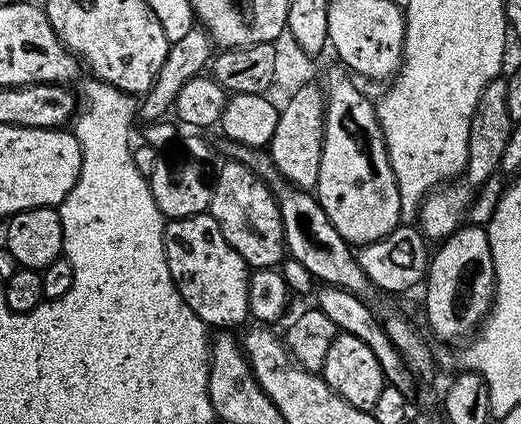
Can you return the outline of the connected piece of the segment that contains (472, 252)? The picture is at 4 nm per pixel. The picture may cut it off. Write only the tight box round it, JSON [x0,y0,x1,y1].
[424,224,494,342]

